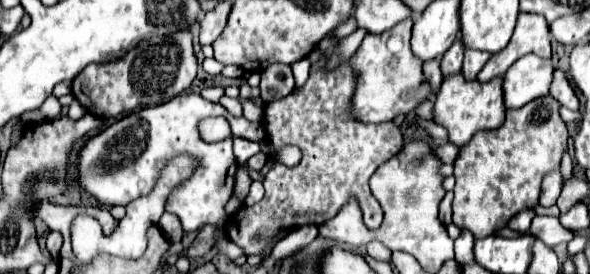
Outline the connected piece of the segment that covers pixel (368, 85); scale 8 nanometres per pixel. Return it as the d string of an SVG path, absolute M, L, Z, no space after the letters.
M413 20L399 22L391 30L383 34L367 34L357 52L351 58L351 66L355 68L359 80L353 98L353 116L363 122L387 122L393 120L397 114L407 114L415 110L421 102L429 100L433 94L431 84L421 72L419 58L411 52L411 26Z

